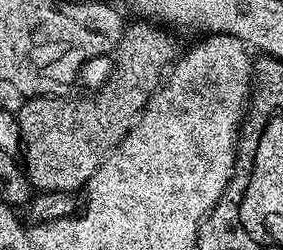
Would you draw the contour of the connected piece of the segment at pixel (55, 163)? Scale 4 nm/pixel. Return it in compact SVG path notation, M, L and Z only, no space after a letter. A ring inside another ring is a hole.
M148 20L133 21L126 25L117 45L117 67L98 88L97 94L86 98L25 98L22 106L16 107L23 171L34 191L68 194L88 184L112 150L125 139L144 112L149 98L161 85L163 75L177 61L177 42L166 27Z

